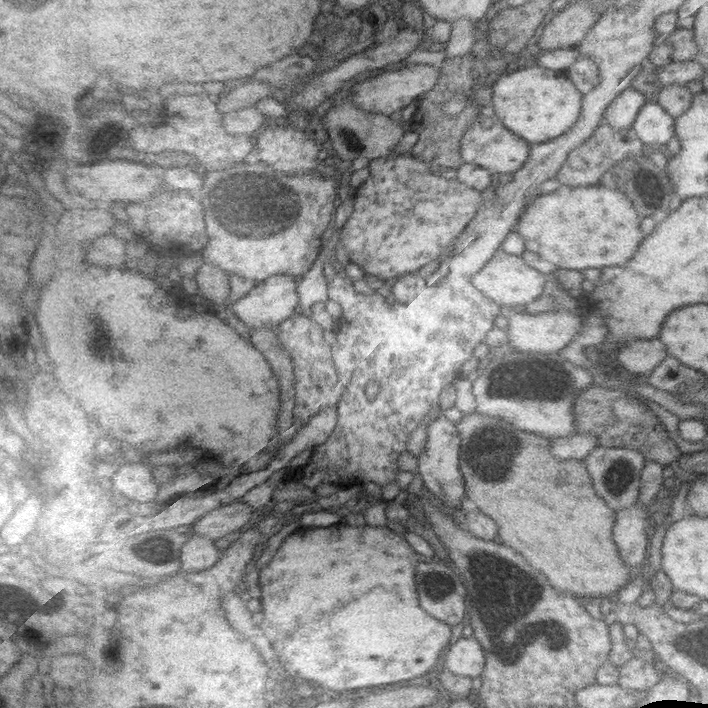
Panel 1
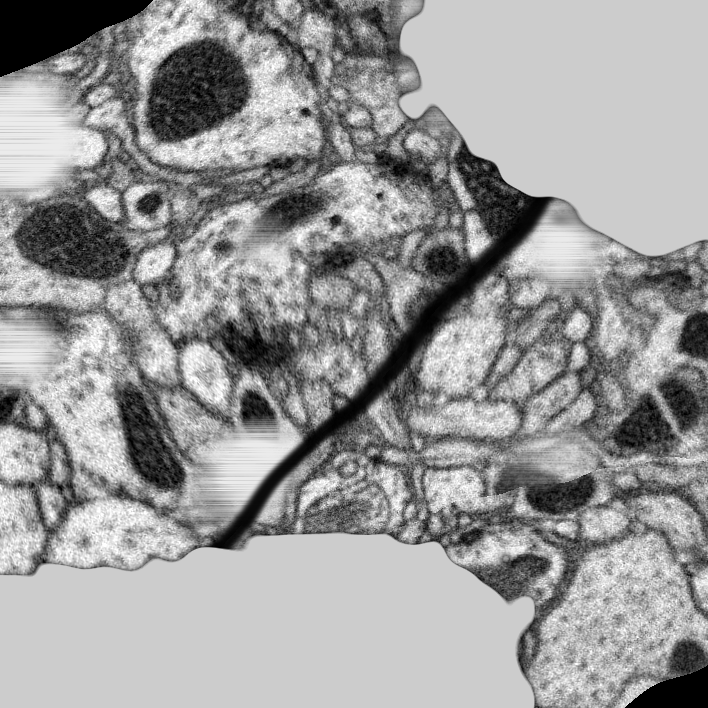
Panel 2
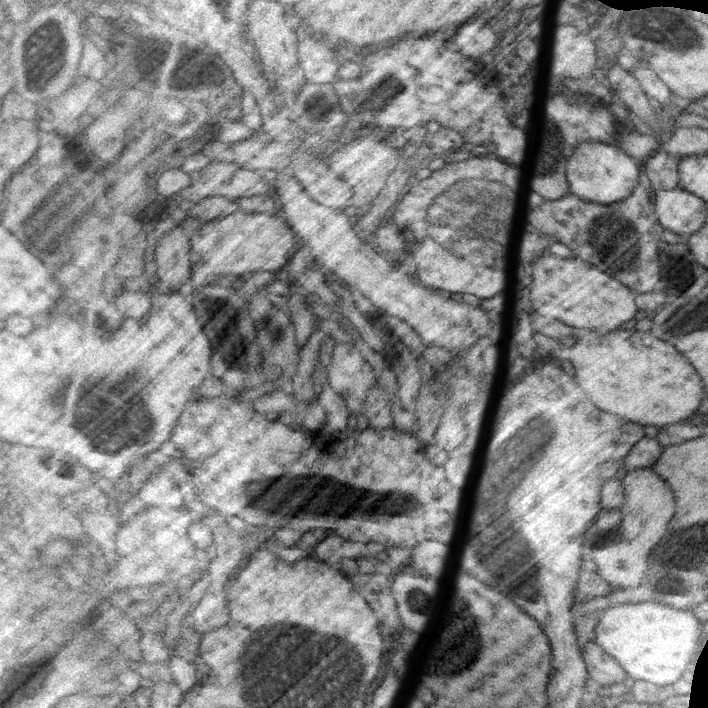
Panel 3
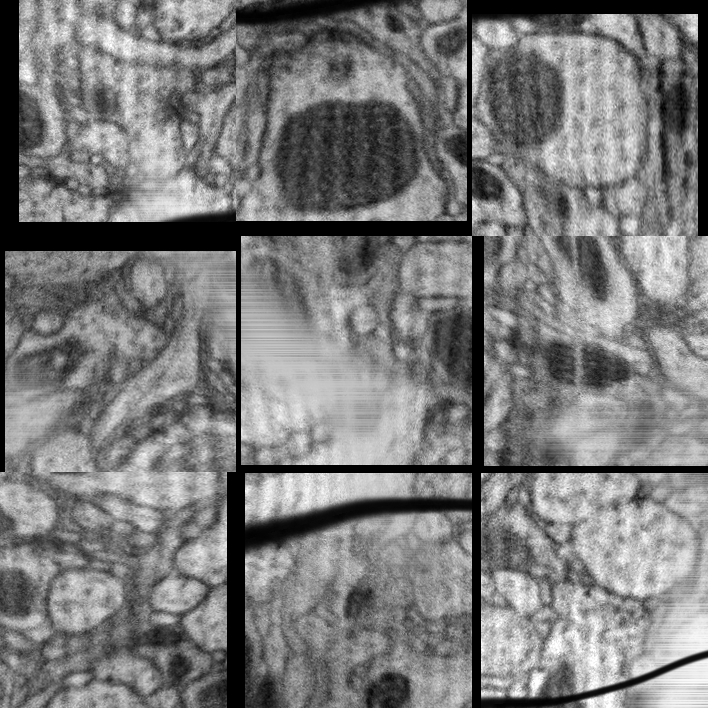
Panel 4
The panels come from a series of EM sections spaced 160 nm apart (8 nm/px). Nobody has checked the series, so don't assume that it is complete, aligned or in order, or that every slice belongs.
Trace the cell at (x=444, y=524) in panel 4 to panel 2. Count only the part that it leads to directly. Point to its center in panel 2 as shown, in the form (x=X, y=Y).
(x=422, y=146)

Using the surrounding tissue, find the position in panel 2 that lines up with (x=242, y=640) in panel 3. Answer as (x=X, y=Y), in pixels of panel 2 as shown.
(x=259, y=70)

